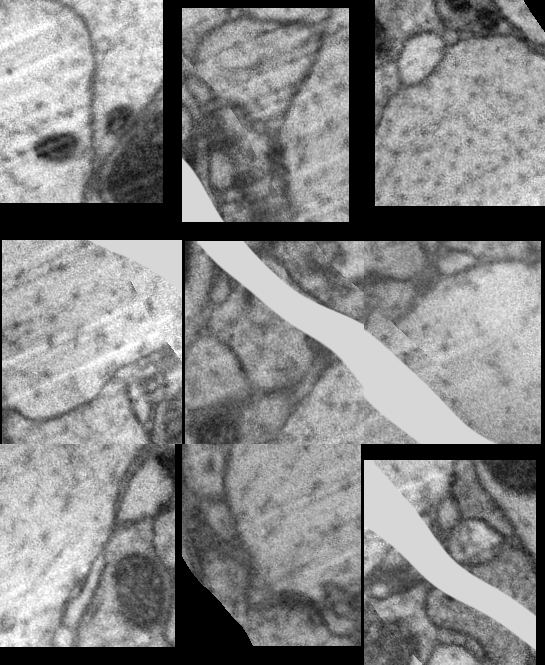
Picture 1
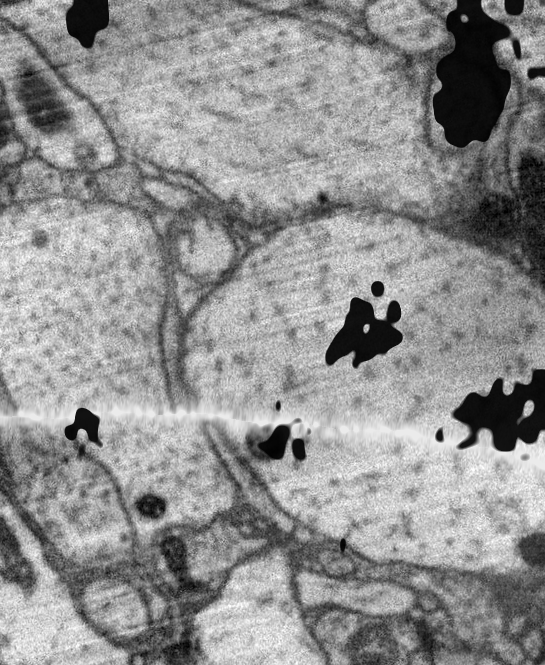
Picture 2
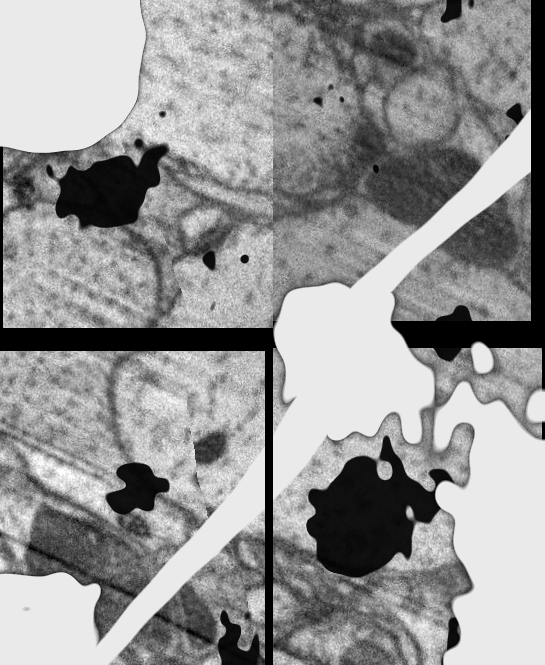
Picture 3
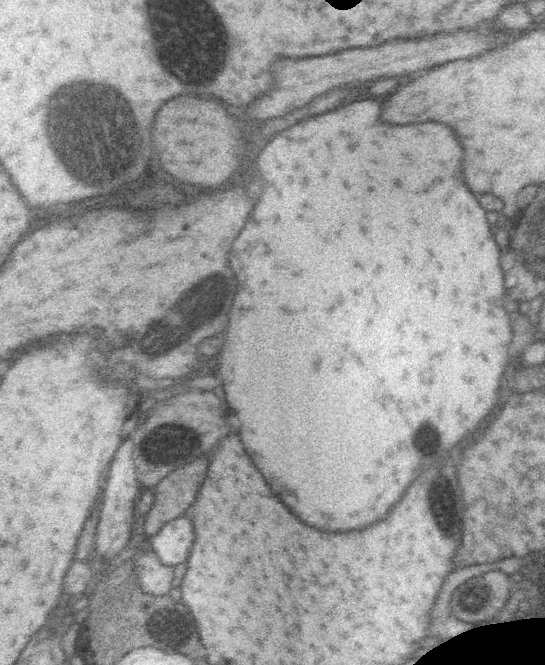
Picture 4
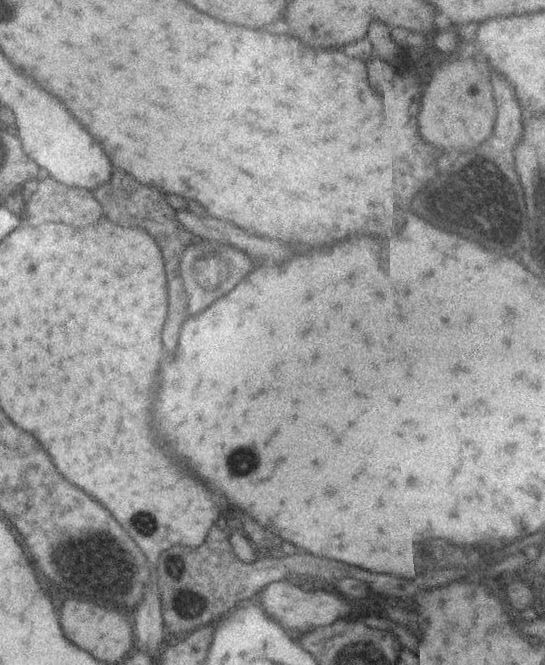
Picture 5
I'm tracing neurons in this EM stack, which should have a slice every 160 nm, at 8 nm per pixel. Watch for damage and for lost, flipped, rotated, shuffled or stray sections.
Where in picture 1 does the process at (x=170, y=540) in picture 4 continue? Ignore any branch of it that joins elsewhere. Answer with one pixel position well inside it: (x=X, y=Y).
(x=424, y=53)

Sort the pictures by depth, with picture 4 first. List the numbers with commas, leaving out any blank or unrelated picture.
4, 1, 3, 5, 2

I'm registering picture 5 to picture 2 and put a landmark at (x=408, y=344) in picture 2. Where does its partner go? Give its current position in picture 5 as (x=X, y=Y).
(x=415, y=327)

